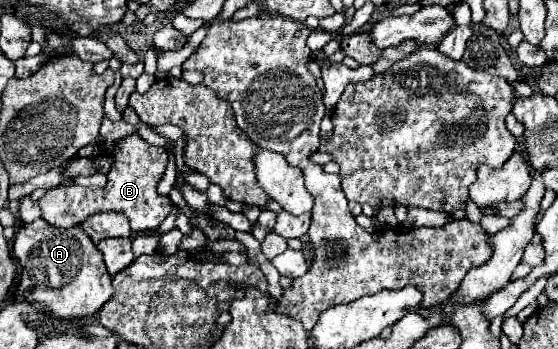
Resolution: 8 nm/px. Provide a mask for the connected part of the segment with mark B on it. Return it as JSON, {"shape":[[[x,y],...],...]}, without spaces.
{"shape":[[[132,134],[132,138],[124,138],[124,146],[120,146],[120,154],[112,154],[114,164],[108,174],[106,188],[100,190],[86,190],[82,192],[82,186],[60,186],[48,190],[40,200],[40,212],[42,218],[58,228],[70,228],[80,226],[84,218],[96,214],[96,212],[120,212],[130,220],[130,226],[134,232],[142,230],[158,230],[158,226],[164,222],[164,218],[172,210],[172,202],[168,196],[160,196],[156,192],[156,186],[160,178],[164,176],[168,154],[164,148],[152,146],[146,140],[142,140],[138,134]]]}

